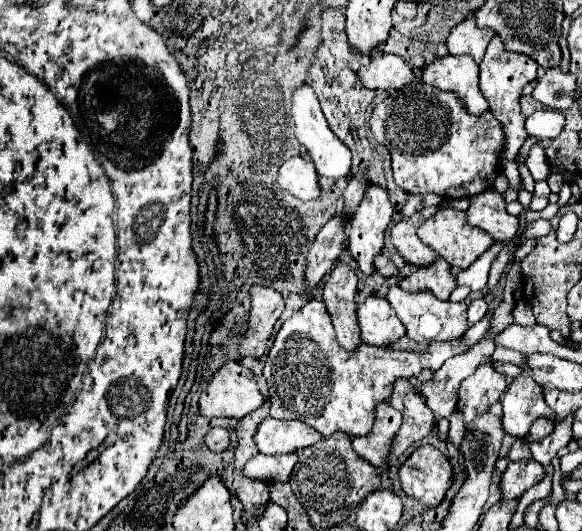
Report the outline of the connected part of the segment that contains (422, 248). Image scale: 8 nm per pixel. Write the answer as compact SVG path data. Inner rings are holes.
M439 206L435 208L423 208L421 212L413 214L411 218L403 218L395 228L391 228L391 240L397 246L397 250L413 264L413 266L427 266L433 264L433 260L437 260L437 252L431 250L427 244L423 244L417 236L417 228L429 220L435 212L439 210Z

